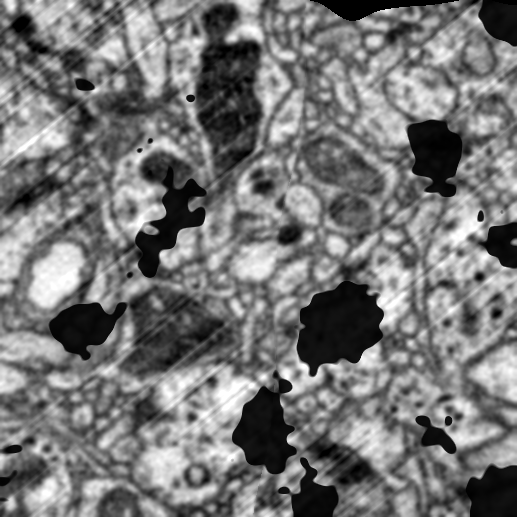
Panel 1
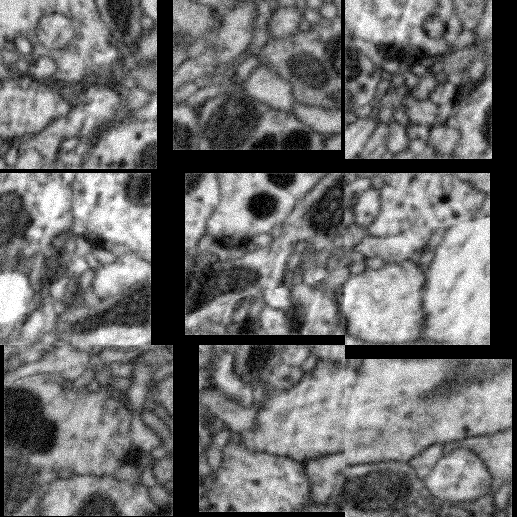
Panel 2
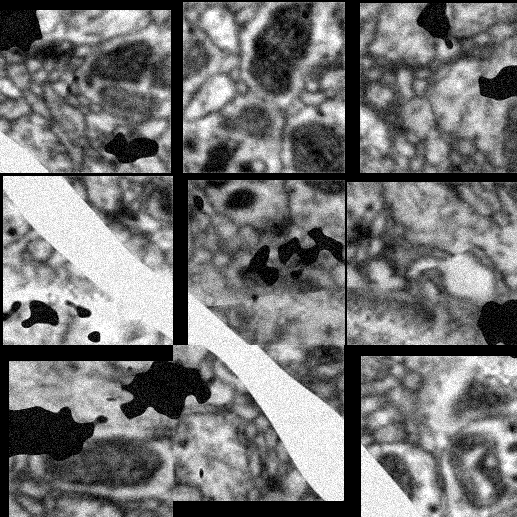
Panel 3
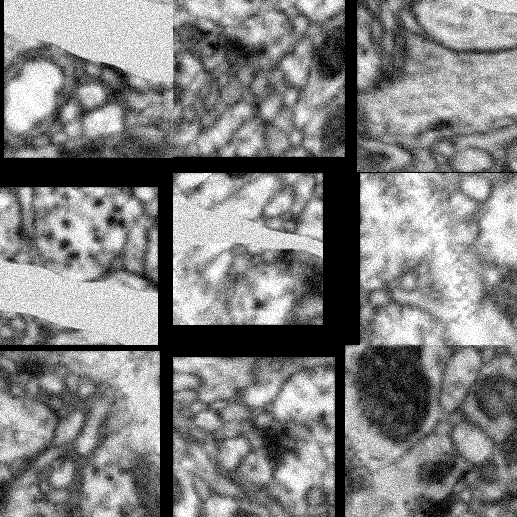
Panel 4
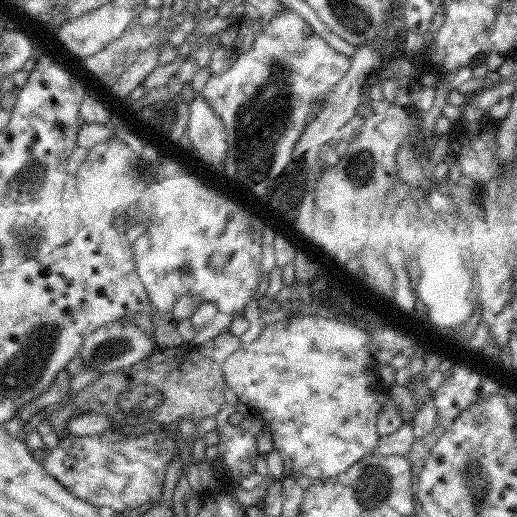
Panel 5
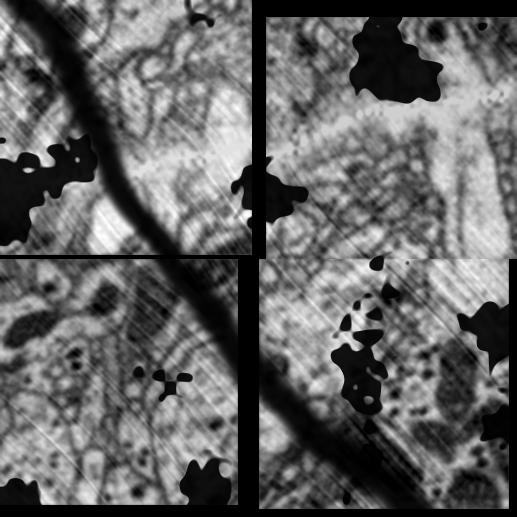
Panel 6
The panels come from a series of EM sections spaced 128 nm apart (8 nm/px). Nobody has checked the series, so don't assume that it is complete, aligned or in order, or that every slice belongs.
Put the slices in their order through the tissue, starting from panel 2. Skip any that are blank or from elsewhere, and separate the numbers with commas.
2, 3, 4, 1, 5, 6

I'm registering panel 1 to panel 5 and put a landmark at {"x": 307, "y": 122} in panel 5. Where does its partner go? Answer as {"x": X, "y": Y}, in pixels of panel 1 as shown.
{"x": 188, "y": 108}

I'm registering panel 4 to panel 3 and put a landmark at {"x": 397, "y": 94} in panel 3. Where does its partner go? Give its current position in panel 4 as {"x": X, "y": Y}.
{"x": 84, "y": 423}

